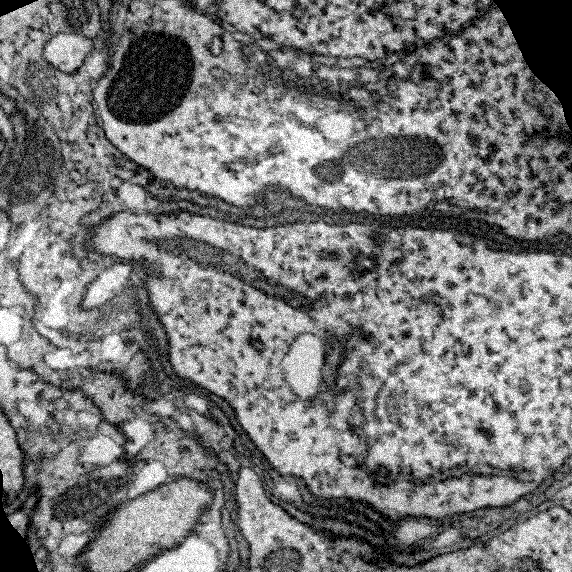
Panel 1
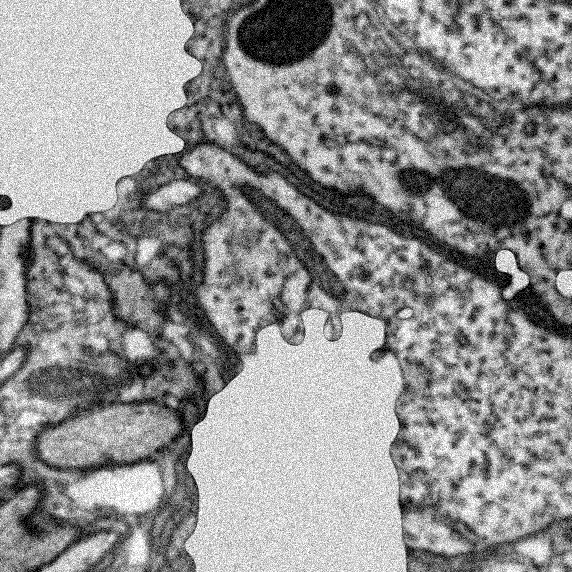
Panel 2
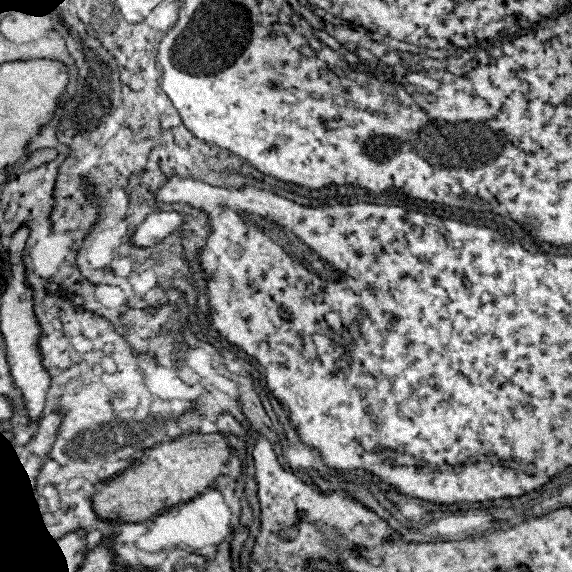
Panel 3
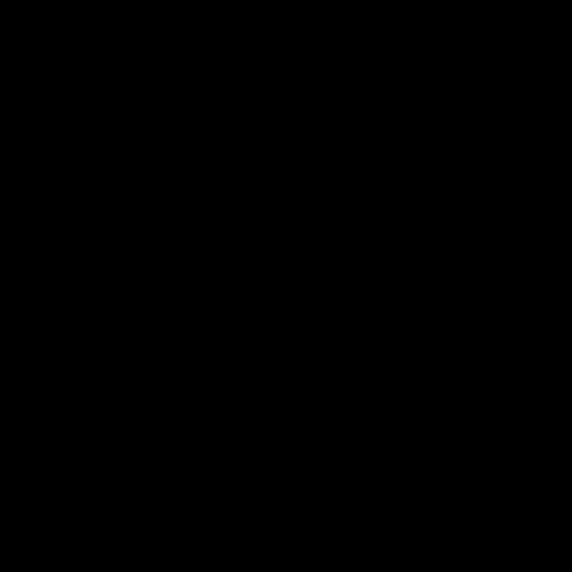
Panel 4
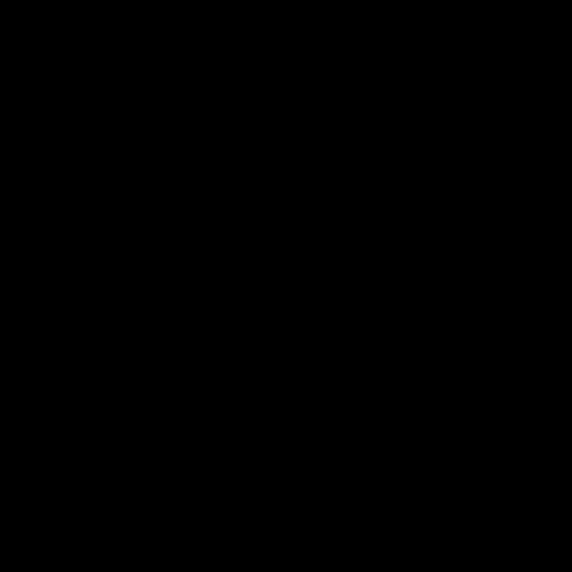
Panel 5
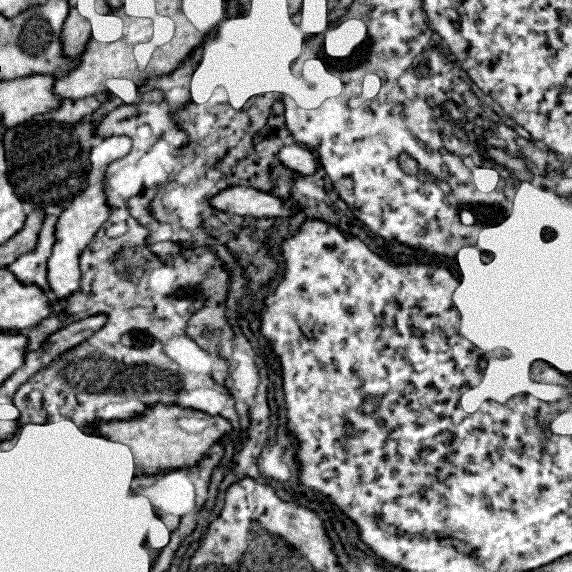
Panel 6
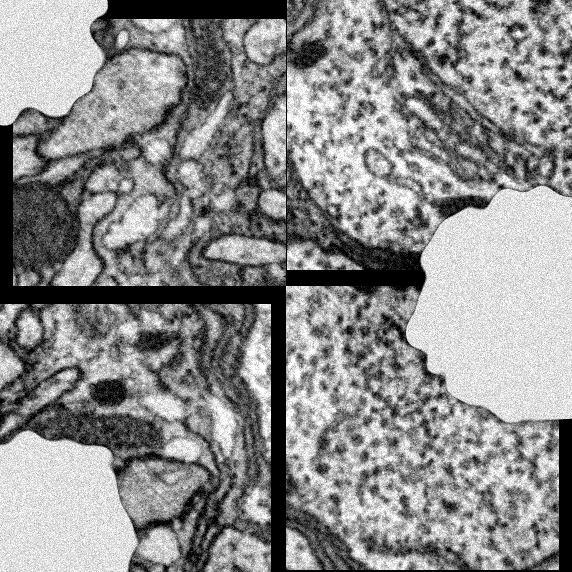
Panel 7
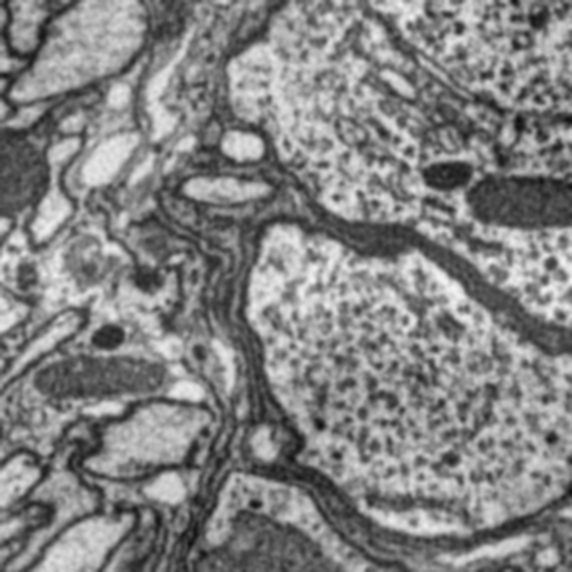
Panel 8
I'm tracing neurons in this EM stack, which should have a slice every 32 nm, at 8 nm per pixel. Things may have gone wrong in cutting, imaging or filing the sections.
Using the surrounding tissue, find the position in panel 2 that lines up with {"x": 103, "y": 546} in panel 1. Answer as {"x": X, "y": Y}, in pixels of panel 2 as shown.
{"x": 57, "y": 435}

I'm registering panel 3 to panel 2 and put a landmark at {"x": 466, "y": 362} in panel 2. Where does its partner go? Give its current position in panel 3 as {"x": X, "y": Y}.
{"x": 480, "y": 308}

